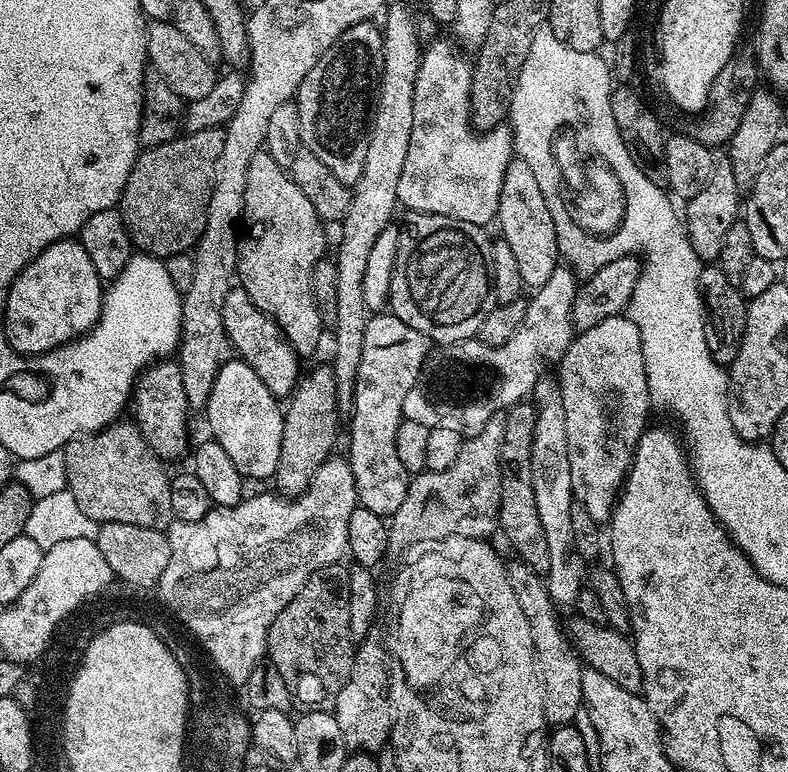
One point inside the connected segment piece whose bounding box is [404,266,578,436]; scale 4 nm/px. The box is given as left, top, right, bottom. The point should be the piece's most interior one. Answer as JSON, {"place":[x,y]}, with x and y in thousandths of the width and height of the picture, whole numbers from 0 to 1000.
{"place":[628,488]}

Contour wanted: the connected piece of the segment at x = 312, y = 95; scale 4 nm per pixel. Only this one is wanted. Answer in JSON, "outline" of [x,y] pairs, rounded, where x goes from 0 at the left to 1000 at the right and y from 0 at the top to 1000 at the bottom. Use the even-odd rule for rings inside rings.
{"outline":[[[472,28],[444,34],[444,39],[404,75],[398,91],[388,96],[373,126],[381,154],[382,188],[404,199],[404,205],[424,220],[424,231],[443,241],[452,240],[459,215],[464,215],[467,167],[486,89],[486,40]]]}

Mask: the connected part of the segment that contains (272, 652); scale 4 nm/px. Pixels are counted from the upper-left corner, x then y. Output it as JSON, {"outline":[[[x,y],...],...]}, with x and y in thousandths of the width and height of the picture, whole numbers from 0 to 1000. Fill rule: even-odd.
{"outline":[[[435,729],[415,731],[368,775],[340,817],[339,854],[358,873],[372,913],[392,922],[421,922],[444,873],[449,830],[444,821],[444,749]]]}

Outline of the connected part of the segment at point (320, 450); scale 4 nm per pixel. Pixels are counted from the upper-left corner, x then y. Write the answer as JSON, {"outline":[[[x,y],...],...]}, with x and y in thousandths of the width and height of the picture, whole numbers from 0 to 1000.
{"outline":[[[415,470],[406,472],[385,483],[377,496],[360,534],[358,552],[358,583],[353,588],[353,604],[348,626],[349,636],[362,645],[382,642],[396,627],[404,604],[409,604],[423,589],[426,563],[434,560],[434,535],[426,514],[426,486]]]}

